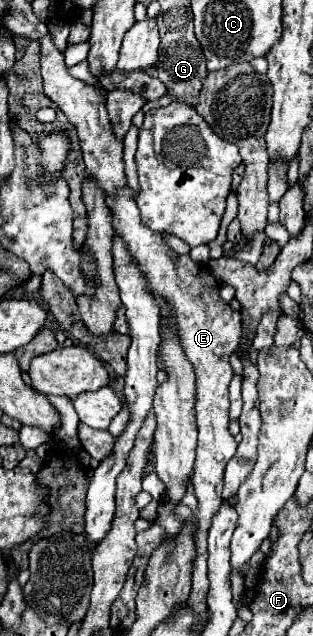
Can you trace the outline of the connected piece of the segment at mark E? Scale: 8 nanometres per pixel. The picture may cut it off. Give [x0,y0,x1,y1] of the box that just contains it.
[40,36,242,616]

